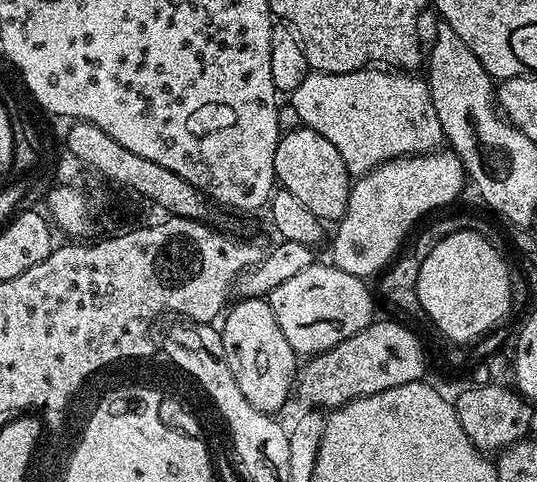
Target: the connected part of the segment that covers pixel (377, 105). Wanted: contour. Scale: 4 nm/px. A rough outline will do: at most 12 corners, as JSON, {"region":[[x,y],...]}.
{"region":[[363,67],[290,92],[359,177],[445,142],[423,78]]}

